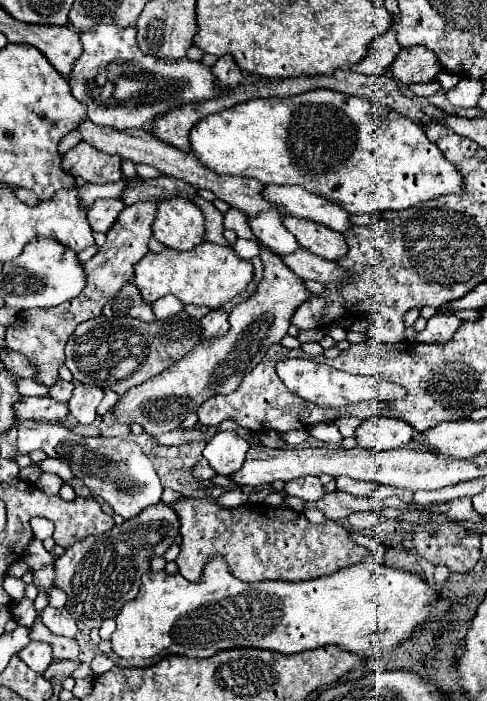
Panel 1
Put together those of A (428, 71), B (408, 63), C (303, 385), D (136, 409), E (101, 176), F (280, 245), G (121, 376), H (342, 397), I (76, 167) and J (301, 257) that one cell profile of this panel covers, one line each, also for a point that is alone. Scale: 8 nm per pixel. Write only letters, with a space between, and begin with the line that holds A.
A B
C H
D
E I
F
G
J

